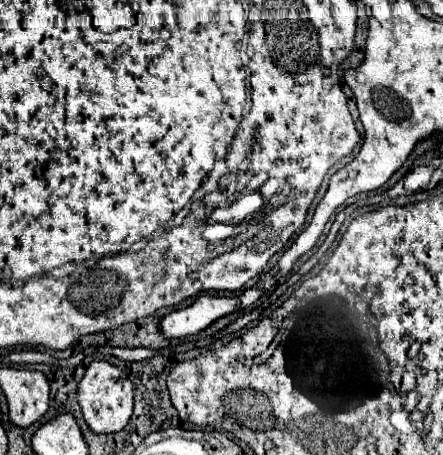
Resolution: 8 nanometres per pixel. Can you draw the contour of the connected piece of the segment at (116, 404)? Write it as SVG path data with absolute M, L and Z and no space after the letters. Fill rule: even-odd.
M104 360L90 362L84 378L78 384L76 395L86 424L96 434L120 432L132 416L132 404L134 404L132 382L128 380L128 374L122 368L110 362L104 362Z

